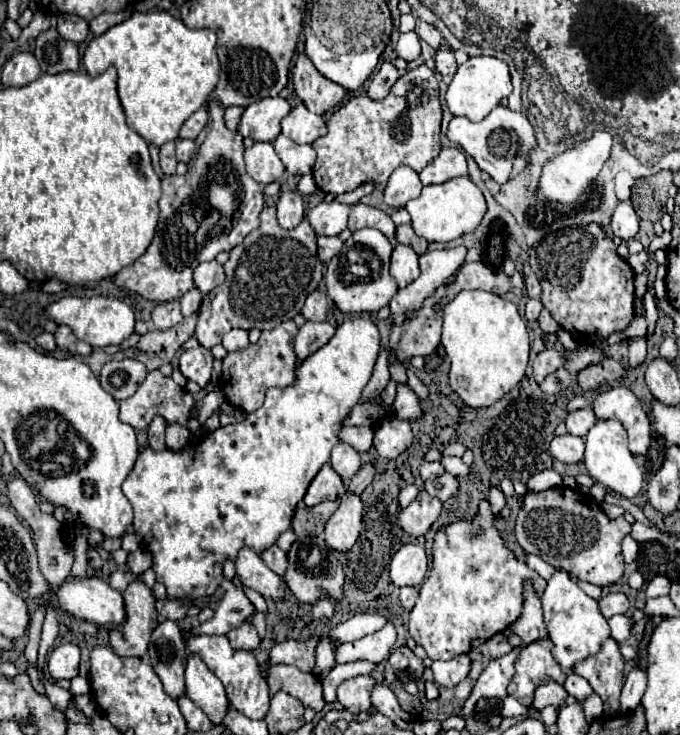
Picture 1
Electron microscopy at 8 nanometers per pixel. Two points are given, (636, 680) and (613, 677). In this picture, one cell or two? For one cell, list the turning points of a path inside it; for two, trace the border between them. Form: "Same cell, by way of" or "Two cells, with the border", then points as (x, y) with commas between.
Two cells, with the border (623, 713), (623, 710), (620, 707), (620, 696), (622, 693), (622, 688), (625, 684), (626, 674)

